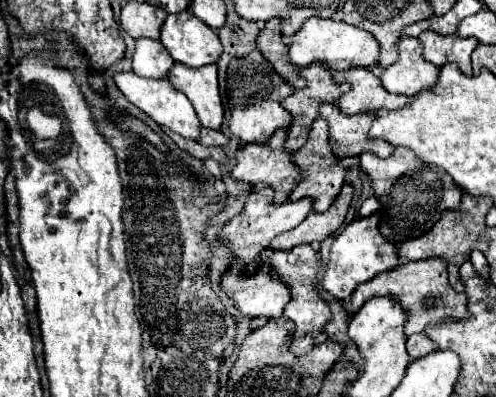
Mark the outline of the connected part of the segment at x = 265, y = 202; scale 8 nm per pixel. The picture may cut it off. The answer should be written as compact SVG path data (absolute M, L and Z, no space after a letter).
M263 186L255 192L251 192L245 208L241 214L237 214L223 230L221 234L227 238L227 244L229 248L235 252L235 258L243 260L249 268L249 264L259 264L259 254L263 250L269 248L271 240L295 226L299 226L307 214L311 212L313 208L313 200L311 198L303 198L303 200L297 200L297 202L283 202L283 204L275 204L273 202L273 192L271 188Z

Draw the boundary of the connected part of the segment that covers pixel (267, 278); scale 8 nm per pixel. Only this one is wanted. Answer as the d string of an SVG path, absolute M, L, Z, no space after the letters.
M233 262L229 272L223 274L223 290L243 314L255 318L279 318L285 304L291 300L291 292L285 282L281 282L269 266L261 266L259 272L245 276L241 264Z

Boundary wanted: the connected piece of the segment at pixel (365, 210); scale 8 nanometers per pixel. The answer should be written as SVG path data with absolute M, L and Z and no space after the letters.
M371 197L365 200L363 204L361 205L358 215L360 217L367 217L370 216L371 214L379 211L381 208L380 202L377 200L376 197Z

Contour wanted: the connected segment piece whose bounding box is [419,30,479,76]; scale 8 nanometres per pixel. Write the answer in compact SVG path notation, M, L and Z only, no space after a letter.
M421 32L419 40L423 42L425 60L433 62L437 68L455 62L461 72L471 76L471 52L479 44L475 38L459 38L457 34L441 36L435 32Z

